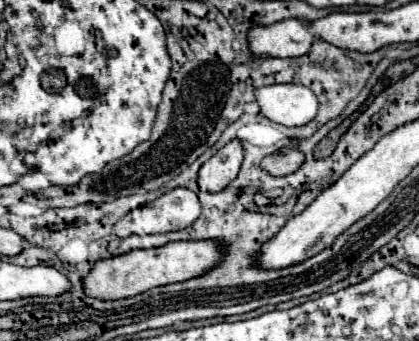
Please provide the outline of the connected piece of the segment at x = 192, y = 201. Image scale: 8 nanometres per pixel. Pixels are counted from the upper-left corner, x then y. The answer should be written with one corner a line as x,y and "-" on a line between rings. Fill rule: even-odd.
172,189
168,193
164,193
162,197
158,197
156,201
142,205
138,209
132,209
126,217
122,217
116,225
114,225
114,233
118,237
128,237
128,235
148,235
148,233
168,233
168,231
178,231
178,229
186,229
188,225
192,225
198,217
200,217
200,201
196,197
196,193
192,193
190,189

